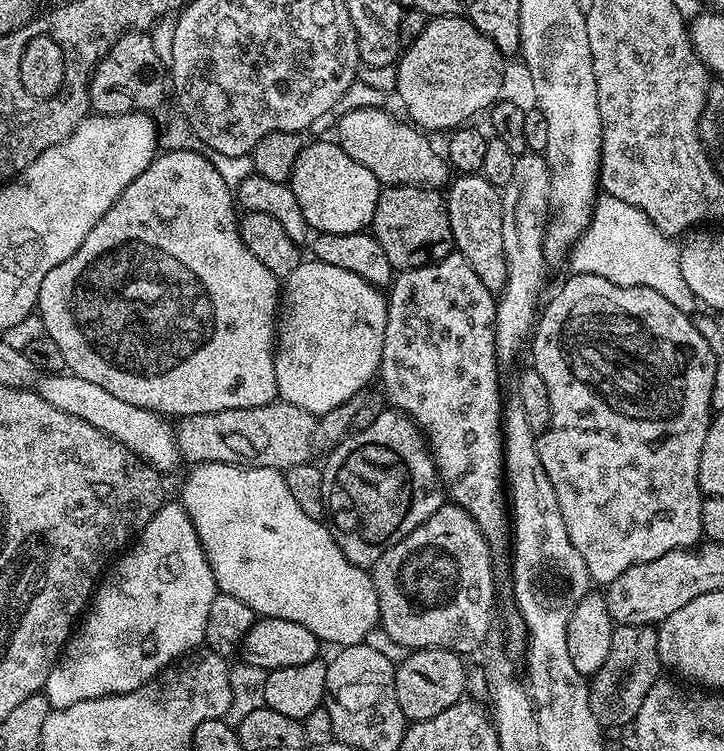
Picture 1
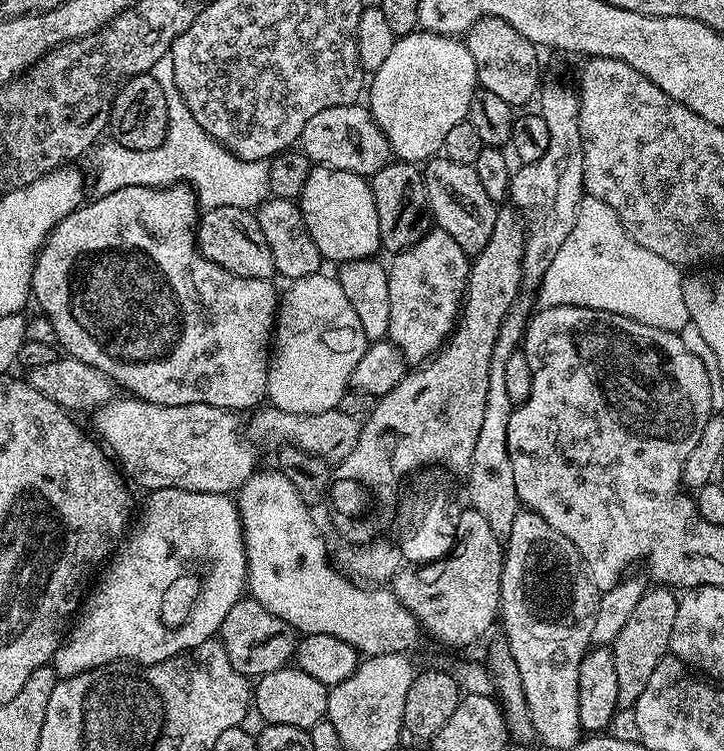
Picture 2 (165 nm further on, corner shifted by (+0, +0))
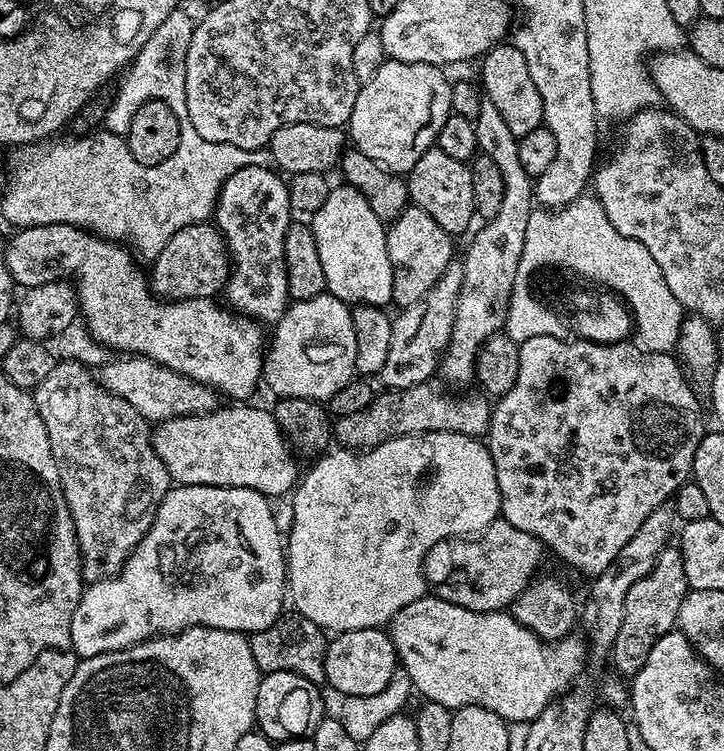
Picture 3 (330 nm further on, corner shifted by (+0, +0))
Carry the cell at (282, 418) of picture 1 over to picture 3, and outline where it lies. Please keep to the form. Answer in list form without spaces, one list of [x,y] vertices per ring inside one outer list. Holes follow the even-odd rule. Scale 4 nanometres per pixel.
[[[440,382],[377,391],[366,410],[346,414],[335,421],[335,443],[348,450],[363,450],[415,432],[457,432],[483,437],[490,426],[494,404],[483,391],[468,391],[472,390],[449,390]]]

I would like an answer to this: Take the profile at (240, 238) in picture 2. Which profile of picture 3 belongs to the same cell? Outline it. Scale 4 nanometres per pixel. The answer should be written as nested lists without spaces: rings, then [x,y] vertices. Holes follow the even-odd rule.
[[[215,223],[182,226],[182,230],[178,230],[166,246],[162,246],[156,259],[151,261],[150,268],[150,283],[157,296],[165,300],[207,300],[223,293],[228,283],[228,243]]]

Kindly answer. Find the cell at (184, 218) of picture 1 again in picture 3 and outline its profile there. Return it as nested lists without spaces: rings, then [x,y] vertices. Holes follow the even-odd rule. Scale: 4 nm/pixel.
[[[76,224],[21,228],[15,235],[9,242],[8,249],[3,249],[2,252],[6,258],[8,273],[12,275],[13,285],[20,287],[21,284],[21,289],[27,290],[46,282],[54,282],[57,278],[71,278],[76,289],[78,312],[88,333],[113,353],[145,356],[186,378],[202,382],[207,388],[216,389],[221,397],[233,396],[231,399],[236,402],[247,401],[252,398],[248,396],[255,394],[256,387],[261,387],[266,332],[257,321],[241,316],[223,303],[215,304],[217,301],[212,298],[165,300],[157,296],[152,291],[149,277],[145,273],[143,276],[134,265],[128,264],[129,249],[123,243],[93,234]]]

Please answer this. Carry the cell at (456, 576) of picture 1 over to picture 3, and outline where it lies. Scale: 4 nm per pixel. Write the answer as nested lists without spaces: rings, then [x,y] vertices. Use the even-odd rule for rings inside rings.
[[[497,518],[490,526],[486,526],[486,530],[471,539],[469,544],[474,549],[476,562],[458,565],[445,578],[444,585],[438,588],[438,595],[446,602],[454,602],[454,606],[462,606],[475,612],[502,612],[515,604],[522,590],[527,588],[528,583],[541,571],[540,563],[543,562],[544,556],[546,557],[546,549],[538,538],[526,534],[526,530],[518,530],[518,526],[510,526],[510,522],[502,518]]]

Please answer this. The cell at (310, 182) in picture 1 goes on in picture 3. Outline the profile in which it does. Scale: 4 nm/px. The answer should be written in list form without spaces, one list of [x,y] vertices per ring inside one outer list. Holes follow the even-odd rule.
[[[347,186],[333,187],[326,202],[310,217],[314,242],[318,242],[318,258],[322,262],[322,274],[326,274],[327,295],[338,298],[344,304],[355,306],[369,304],[384,308],[392,304],[394,274],[390,254],[386,246],[385,221],[370,210],[370,202]]]

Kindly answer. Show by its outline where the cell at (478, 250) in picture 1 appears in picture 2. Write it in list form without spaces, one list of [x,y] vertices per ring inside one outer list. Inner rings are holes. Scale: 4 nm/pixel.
[[[440,154],[423,165],[424,181],[428,191],[428,211],[435,227],[442,229],[469,258],[479,256],[482,246],[490,242],[490,233],[494,230],[494,218],[498,211],[497,201],[486,195],[482,182],[471,164],[454,162]]]

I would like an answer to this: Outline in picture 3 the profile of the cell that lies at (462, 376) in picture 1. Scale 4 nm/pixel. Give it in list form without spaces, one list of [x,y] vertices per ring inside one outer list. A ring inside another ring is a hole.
[[[415,206],[405,208],[398,218],[387,225],[386,246],[392,263],[394,274],[394,290],[392,291],[392,304],[403,306],[418,302],[442,278],[448,264],[453,263],[452,240],[453,237],[426,210]]]

